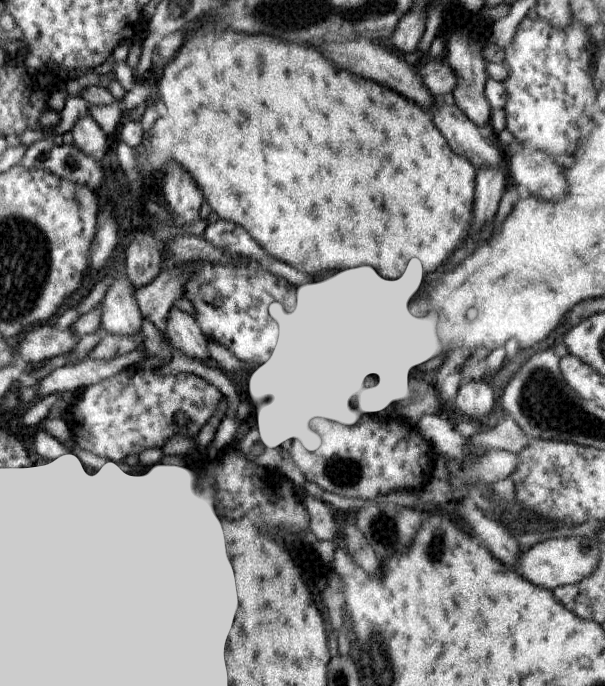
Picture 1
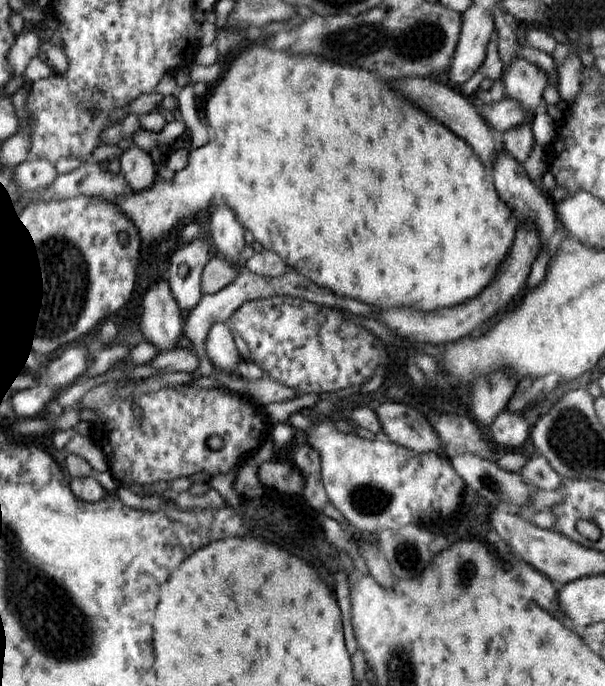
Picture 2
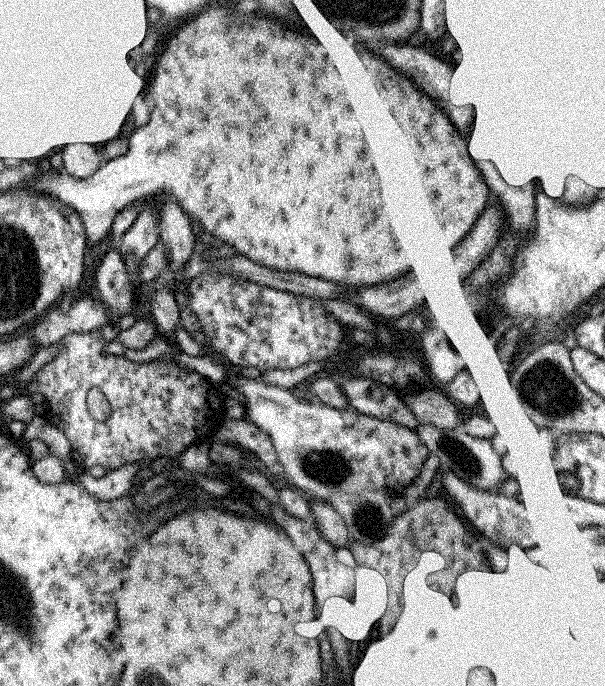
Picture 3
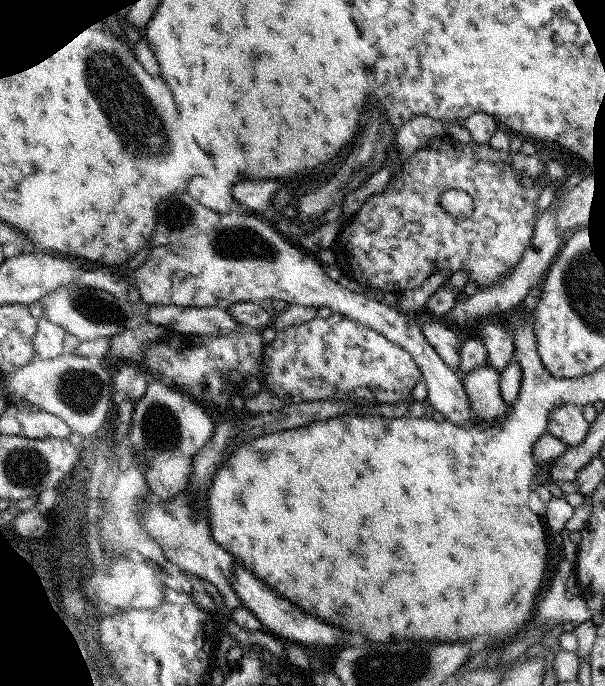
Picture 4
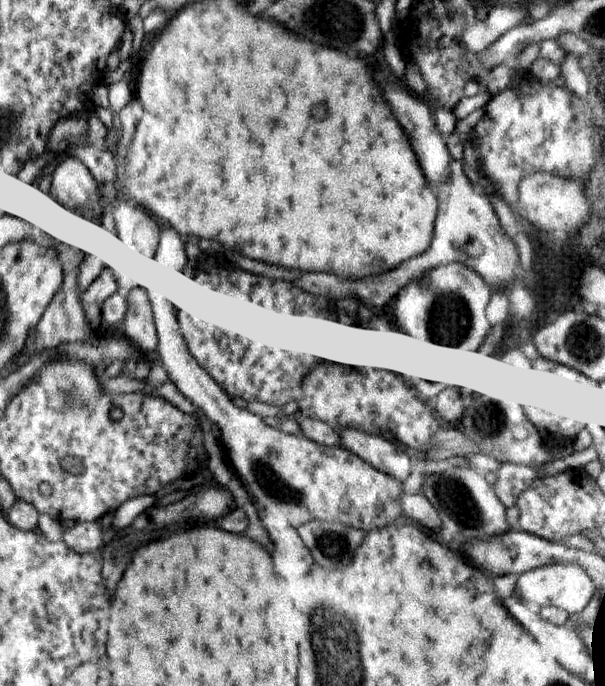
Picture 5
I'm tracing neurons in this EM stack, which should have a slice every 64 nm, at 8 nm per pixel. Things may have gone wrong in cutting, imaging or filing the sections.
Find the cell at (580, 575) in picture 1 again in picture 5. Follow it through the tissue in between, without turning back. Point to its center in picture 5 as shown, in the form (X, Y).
(564, 584)

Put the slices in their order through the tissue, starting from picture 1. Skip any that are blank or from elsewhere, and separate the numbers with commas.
1, 2, 3, 4, 5

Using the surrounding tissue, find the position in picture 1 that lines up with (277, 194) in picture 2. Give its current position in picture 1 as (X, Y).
(232, 167)

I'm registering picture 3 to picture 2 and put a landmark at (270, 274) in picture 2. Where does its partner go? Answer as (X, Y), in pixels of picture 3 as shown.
(212, 255)

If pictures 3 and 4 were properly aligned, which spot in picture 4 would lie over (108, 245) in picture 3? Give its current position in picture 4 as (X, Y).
(512, 361)

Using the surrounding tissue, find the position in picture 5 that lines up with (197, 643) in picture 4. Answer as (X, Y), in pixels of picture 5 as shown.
(500, 114)

